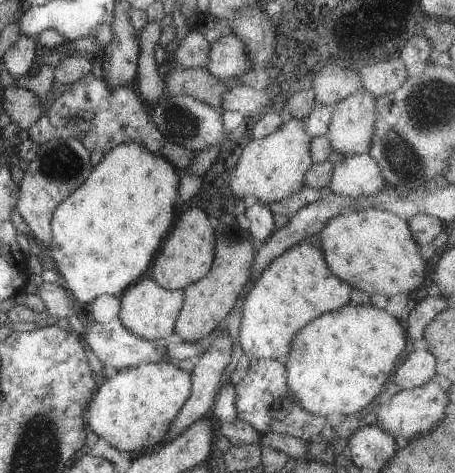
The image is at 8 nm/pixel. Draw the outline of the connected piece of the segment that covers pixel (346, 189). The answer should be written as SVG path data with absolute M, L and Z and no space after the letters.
M368 154L345 156L339 163L333 164L328 187L334 193L345 196L370 196L380 191L386 185L385 179L378 169L378 164Z

